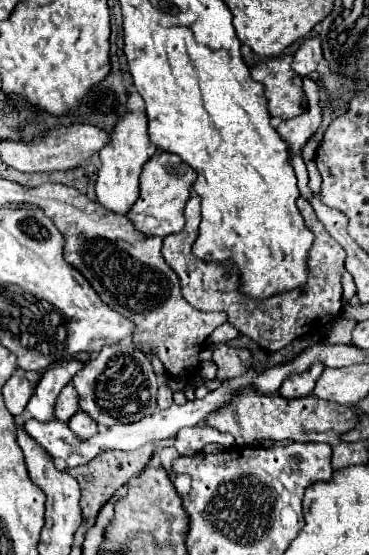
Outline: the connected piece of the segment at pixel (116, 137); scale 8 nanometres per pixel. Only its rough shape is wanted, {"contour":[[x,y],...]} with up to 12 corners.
{"contour":[[129,112],[99,150],[97,202],[127,214],[157,152],[145,112]]}

